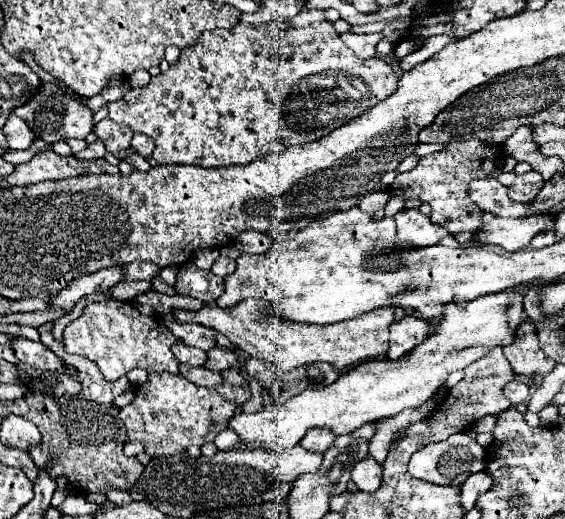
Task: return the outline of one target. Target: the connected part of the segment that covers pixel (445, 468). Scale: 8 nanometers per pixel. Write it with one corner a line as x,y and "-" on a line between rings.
465,430
465,432
457,432
457,434
449,436
447,440
435,442
435,444
425,446
419,452
415,452
409,460
409,474
413,478
419,478
419,480
425,480
431,484
461,486
469,474
485,468
485,460
487,460
487,452
483,446
477,444
475,432

